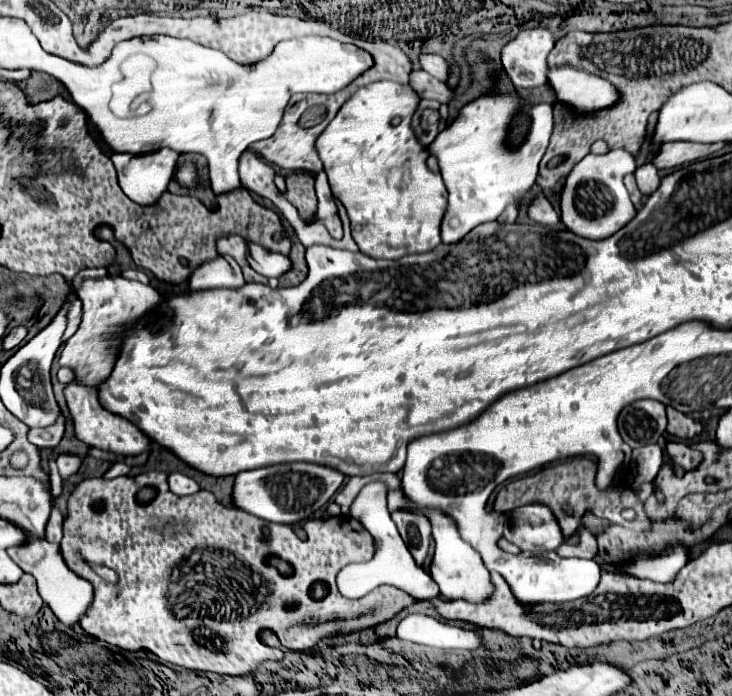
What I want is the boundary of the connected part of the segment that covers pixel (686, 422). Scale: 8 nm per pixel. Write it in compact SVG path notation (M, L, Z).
M667 407L667 417L669 417L667 431L669 431L669 435L673 435L673 437L693 439L693 437L699 437L701 431L703 431L703 425L701 425L701 423L689 419L687 415L679 413L679 411L673 409L673 407Z

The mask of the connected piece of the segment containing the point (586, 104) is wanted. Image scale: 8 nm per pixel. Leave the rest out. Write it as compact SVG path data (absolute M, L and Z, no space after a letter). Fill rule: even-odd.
M571 65L547 69L547 85L555 91L557 103L575 111L575 115L593 115L611 109L621 99L613 83Z

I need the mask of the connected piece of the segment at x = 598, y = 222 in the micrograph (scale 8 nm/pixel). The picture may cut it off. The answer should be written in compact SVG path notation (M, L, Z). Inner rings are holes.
M613 149L607 155L589 153L584 157L567 176L560 196L563 225L575 235L595 241L607 239L623 229L637 213L623 185L623 175L627 173L633 171L625 171L625 163L619 163L619 149Z

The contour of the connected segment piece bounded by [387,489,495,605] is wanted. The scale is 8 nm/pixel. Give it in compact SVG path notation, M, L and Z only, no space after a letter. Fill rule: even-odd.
M401 489L397 491L389 491L389 511L419 511L423 513L429 521L431 521L431 527L433 527L433 539L435 539L435 555L433 555L433 563L431 563L431 577L435 579L435 583L439 585L441 589L441 595L449 601L457 601L457 599L463 599L467 603L485 603L487 599L491 599L495 587L491 583L491 575L479 555L477 549L473 549L473 545L469 545L461 533L459 533L459 527L457 523L447 515L443 513L441 509L431 509L431 507L421 507L413 501L409 501L405 497L405 493Z

